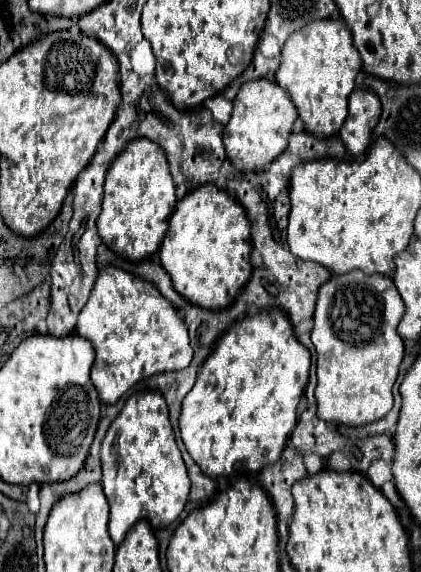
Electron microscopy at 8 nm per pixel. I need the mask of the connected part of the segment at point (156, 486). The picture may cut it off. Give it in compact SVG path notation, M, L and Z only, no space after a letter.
M140 391L126 401L102 441L100 459L102 487L110 503L108 533L116 545L120 545L128 529L140 519L148 519L154 529L168 527L178 519L188 501L190 477L174 439L168 405L160 391Z

